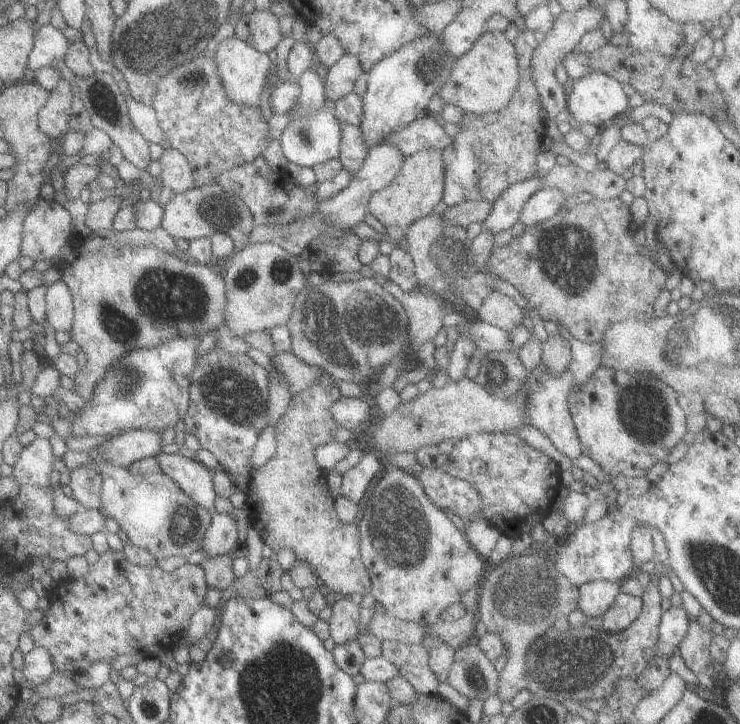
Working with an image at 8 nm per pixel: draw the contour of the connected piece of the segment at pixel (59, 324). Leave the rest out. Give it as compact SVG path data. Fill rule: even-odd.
M55 281L46 286L44 294L44 320L45 325L51 326L55 331L69 330L73 318L73 304L71 292L61 281Z

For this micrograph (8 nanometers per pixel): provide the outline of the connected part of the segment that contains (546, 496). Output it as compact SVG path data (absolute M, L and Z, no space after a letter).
M470 434L454 441L443 466L445 473L468 482L479 494L477 519L488 520L498 530L529 532L551 509L560 486L559 468L545 454L521 442L515 434Z

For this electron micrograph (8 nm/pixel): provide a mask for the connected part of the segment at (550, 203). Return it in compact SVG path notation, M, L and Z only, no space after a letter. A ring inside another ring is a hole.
M557 188L539 189L521 206L518 222L529 227L541 222L543 218L553 216L553 212L561 206L561 200L563 194Z

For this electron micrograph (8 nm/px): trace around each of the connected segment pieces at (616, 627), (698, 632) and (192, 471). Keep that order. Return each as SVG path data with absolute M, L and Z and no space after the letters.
M619 593L611 606L601 615L601 629L605 632L621 632L625 630L637 616L642 608L640 597Z
M697 621L689 622L687 634L683 636L683 640L676 648L687 670L690 670L694 675L703 672L712 662L708 649L712 635L713 632L703 630Z
M157 453L155 460L166 474L197 506L213 513L216 494L211 482L211 474L200 462L179 453Z

